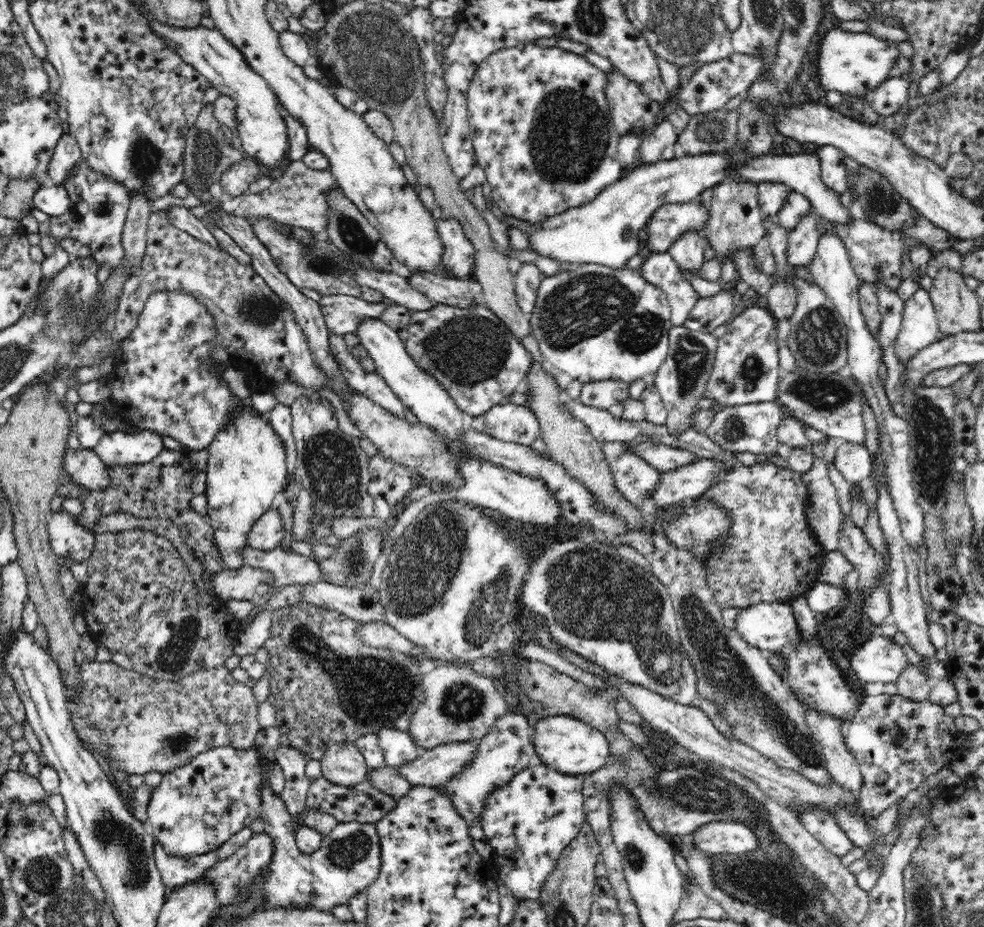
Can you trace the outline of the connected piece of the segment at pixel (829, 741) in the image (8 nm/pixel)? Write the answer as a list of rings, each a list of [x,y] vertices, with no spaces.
[[[792,687],[788,689],[789,693],[803,706],[807,725],[814,738],[821,743],[826,768],[830,771],[830,775],[842,788],[856,794],[860,786],[865,783],[862,780],[861,769],[856,757],[846,747],[841,729],[844,720],[832,713],[822,713],[820,709],[814,709],[814,705],[810,705],[804,697],[796,696]]]

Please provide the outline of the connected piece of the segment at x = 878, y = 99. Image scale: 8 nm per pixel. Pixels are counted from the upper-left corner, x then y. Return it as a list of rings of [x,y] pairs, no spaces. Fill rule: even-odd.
[[[889,77],[870,94],[874,112],[881,118],[896,114],[909,99],[911,80],[903,77]]]

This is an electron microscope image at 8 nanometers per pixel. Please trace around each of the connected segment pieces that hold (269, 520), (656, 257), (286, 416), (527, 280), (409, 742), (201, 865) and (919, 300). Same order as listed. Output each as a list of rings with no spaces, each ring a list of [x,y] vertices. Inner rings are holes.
[[[270,507],[252,526],[249,547],[265,551],[280,547],[286,528],[278,507]]]
[[[669,251],[650,253],[643,258],[639,273],[648,284],[666,293],[672,309],[671,321],[675,326],[681,326],[700,297],[680,274],[674,257]]]
[[[277,404],[267,415],[267,420],[284,445],[288,478],[290,479],[296,471],[298,461],[296,441],[294,435],[292,435],[292,413],[290,413],[290,407]]]
[[[524,263],[517,266],[515,275],[515,295],[520,310],[527,316],[534,312],[538,288],[542,282],[542,272],[534,263]]]
[[[384,728],[377,734],[379,745],[383,752],[385,765],[398,772],[402,766],[414,762],[420,758],[422,749],[416,745],[416,741],[410,733]]]
[[[156,843],[153,846],[153,859],[163,884],[169,889],[201,878],[206,870],[220,862],[220,855],[216,851],[210,851],[206,854],[178,857],[168,854],[162,844]]]
[[[920,289],[906,302],[902,326],[896,340],[896,355],[901,360],[912,359],[922,348],[938,340],[940,327],[929,293]]]

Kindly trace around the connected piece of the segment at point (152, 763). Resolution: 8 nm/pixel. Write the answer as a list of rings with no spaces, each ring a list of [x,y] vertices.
[[[83,660],[83,679],[78,698],[71,700],[66,691],[68,710],[75,717],[75,731],[81,740],[87,740],[110,759],[110,768],[120,769],[126,774],[148,774],[148,772],[170,773],[182,768],[198,754],[210,749],[232,747],[237,749],[256,748],[254,740],[261,727],[258,723],[258,699],[251,687],[237,682],[232,670],[226,665],[210,670],[198,670],[179,682],[150,679],[126,670],[111,660],[103,663]]]

